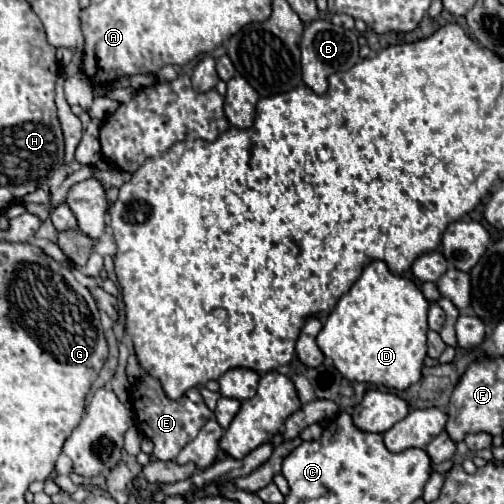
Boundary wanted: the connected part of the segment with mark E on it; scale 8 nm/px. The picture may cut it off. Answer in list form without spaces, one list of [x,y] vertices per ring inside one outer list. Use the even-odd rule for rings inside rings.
[[[143,376],[135,386],[133,386],[133,410],[137,416],[137,428],[145,434],[145,438],[149,438],[155,448],[153,448],[153,456],[159,460],[175,460],[177,454],[181,452],[181,448],[185,444],[189,444],[197,432],[201,430],[201,426],[211,418],[211,410],[205,406],[201,394],[197,388],[187,390],[179,400],[169,400],[161,388],[161,384],[151,378],[151,376]]]

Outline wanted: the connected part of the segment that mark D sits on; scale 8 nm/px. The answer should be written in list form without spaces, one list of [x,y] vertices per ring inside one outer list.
[[[373,260],[353,288],[339,298],[317,344],[347,380],[405,390],[421,378],[427,356],[427,310],[429,300],[413,280],[393,274],[385,262]]]

